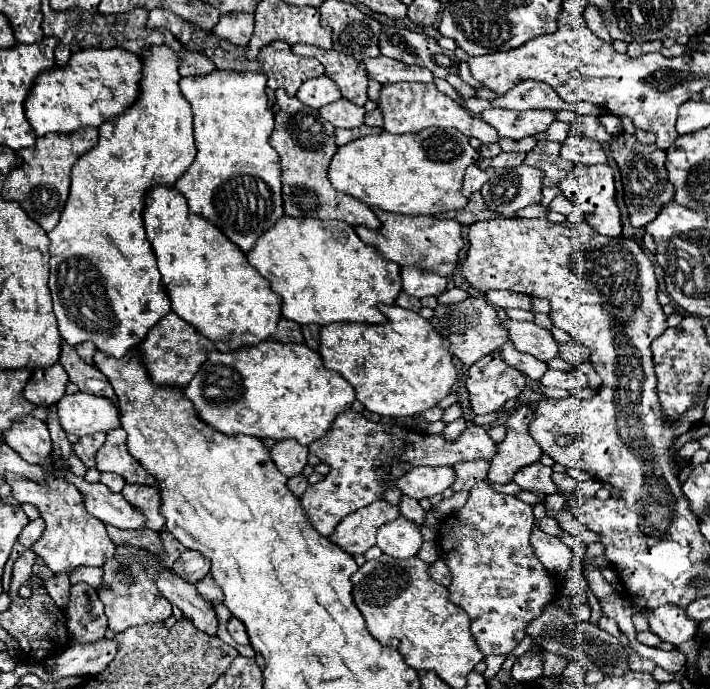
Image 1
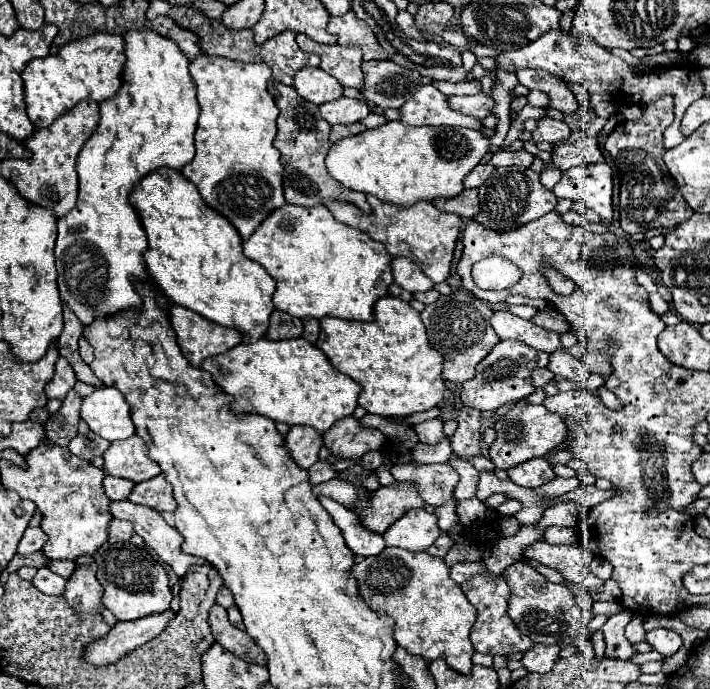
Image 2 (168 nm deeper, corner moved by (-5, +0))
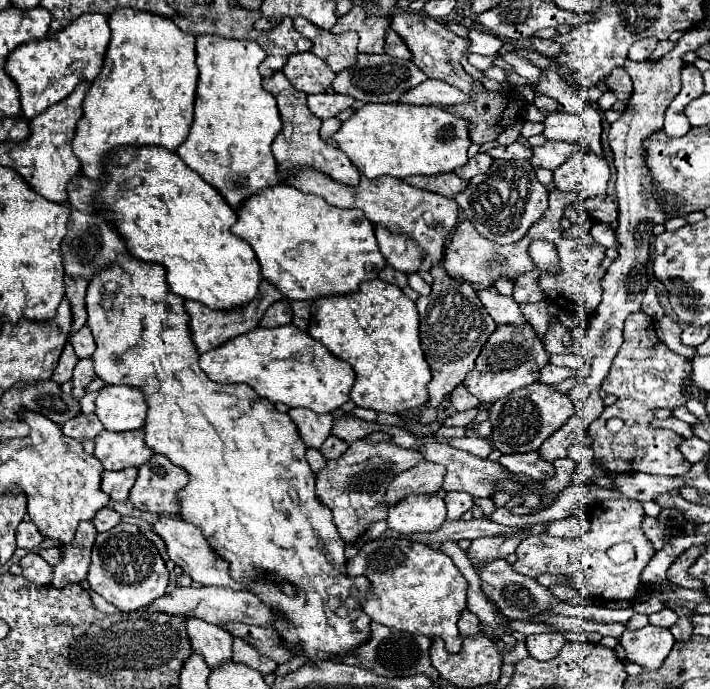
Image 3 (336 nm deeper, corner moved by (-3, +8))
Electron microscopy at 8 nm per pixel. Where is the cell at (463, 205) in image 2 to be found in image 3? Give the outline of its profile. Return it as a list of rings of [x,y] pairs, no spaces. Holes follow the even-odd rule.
[[[455,172],[453,174],[437,174],[437,178],[405,178],[407,184],[415,188],[423,188],[447,198],[453,198],[457,192],[465,190],[467,180],[459,178]]]

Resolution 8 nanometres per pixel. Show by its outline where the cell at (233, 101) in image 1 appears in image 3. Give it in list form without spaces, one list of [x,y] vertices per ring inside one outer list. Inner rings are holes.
[[[217,34],[197,36],[197,66],[199,66],[199,84],[195,96],[195,114],[187,140],[177,148],[181,160],[195,170],[207,184],[217,188],[221,196],[235,210],[245,198],[259,192],[261,188],[279,184],[277,180],[277,162],[271,154],[271,142],[281,130],[281,118],[275,104],[275,98],[261,86],[259,64],[265,60],[265,52],[257,42],[219,38]]]

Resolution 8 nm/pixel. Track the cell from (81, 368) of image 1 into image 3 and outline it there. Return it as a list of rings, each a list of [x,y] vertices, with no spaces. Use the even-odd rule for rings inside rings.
[[[65,274],[65,296],[71,300],[73,310],[73,332],[85,326],[87,312],[85,312],[85,292],[87,292],[87,280],[85,278],[73,278],[71,274]]]

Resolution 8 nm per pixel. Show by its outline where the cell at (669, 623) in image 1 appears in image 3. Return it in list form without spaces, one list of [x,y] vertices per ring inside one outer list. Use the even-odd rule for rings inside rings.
[[[649,624],[633,632],[625,630],[619,638],[619,644],[625,648],[629,662],[643,666],[645,672],[653,672],[663,666],[675,644],[675,638],[667,628]]]

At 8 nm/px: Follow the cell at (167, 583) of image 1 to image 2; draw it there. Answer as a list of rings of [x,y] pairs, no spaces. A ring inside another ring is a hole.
[[[213,604],[211,612],[209,612],[209,626],[211,626],[211,632],[213,632],[215,640],[223,648],[227,648],[231,654],[239,656],[241,660],[265,666],[263,650],[259,650],[259,646],[255,646],[255,640],[247,632],[237,630],[235,626],[229,624],[227,610],[223,606]]]

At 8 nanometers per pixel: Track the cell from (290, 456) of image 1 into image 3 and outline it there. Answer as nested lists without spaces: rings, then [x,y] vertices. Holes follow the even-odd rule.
[[[291,408],[289,416],[299,428],[299,434],[307,448],[319,448],[323,440],[331,434],[333,416],[331,414],[313,414],[305,408]]]

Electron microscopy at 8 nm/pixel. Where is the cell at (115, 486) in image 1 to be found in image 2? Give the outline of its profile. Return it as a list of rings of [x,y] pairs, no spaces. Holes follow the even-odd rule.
[[[107,474],[103,480],[103,486],[105,486],[105,494],[111,500],[125,500],[135,484],[131,480],[123,480],[123,478],[115,478],[115,476]]]

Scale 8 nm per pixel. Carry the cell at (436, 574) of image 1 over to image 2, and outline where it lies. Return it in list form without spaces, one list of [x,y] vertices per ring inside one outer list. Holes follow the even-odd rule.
[[[459,562],[455,566],[451,566],[451,578],[457,584],[463,584],[467,578],[471,578],[473,574],[483,570],[483,562]]]

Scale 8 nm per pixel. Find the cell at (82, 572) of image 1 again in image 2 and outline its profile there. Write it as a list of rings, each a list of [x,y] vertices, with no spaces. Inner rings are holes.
[[[51,560],[51,562],[49,562],[49,568],[51,568],[55,574],[59,574],[59,576],[63,576],[63,578],[69,578],[69,576],[75,572],[75,562],[71,562],[71,560]]]

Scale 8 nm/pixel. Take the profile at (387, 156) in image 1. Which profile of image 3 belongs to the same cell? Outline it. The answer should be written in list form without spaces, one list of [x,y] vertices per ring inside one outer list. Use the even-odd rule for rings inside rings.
[[[387,102],[365,104],[355,110],[355,114],[333,134],[333,140],[367,178],[405,178],[415,174],[431,176],[439,172],[453,172],[467,164],[467,148],[471,146],[467,128],[467,120],[437,106]]]

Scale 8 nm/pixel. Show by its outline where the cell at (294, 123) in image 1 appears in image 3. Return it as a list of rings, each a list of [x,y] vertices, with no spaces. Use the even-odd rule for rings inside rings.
[[[277,70],[277,72],[273,72],[273,76],[265,78],[263,88],[277,98],[277,106],[279,106],[281,120],[283,120],[283,128],[277,134],[277,140],[273,140],[273,144],[271,144],[271,152],[277,160],[277,164],[281,166],[281,174],[291,174],[301,168],[315,168],[323,174],[329,174],[337,182],[357,186],[357,182],[359,182],[357,168],[349,162],[349,158],[345,158],[345,154],[341,154],[339,148],[333,148],[319,138],[321,120],[313,118],[313,114],[309,112],[307,94],[295,90],[293,84],[287,80],[287,76],[281,70]]]

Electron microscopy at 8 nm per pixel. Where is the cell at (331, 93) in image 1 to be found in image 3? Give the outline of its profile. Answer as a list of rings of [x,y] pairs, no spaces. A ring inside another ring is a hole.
[[[311,52],[291,54],[287,58],[287,64],[283,66],[283,72],[289,82],[305,94],[327,92],[335,78],[335,72]]]

